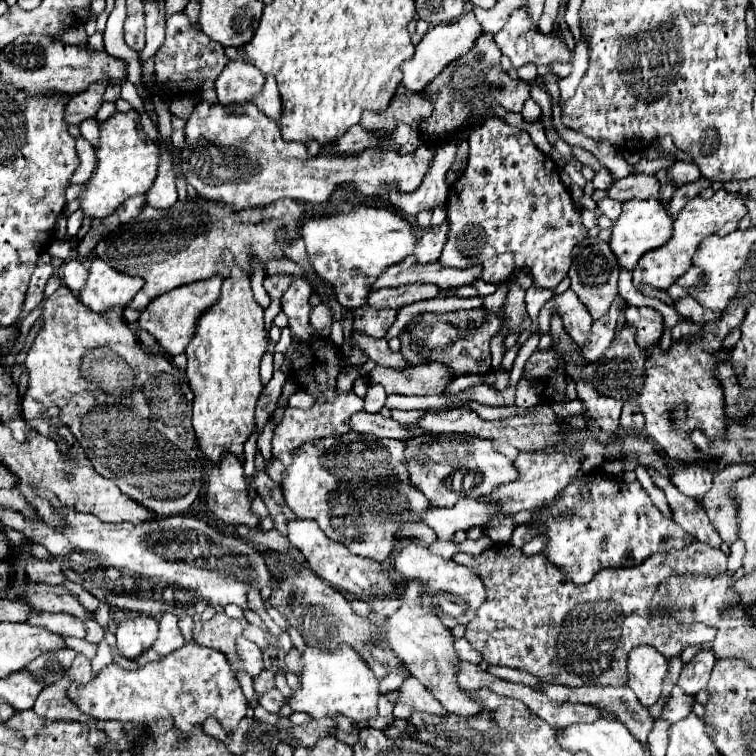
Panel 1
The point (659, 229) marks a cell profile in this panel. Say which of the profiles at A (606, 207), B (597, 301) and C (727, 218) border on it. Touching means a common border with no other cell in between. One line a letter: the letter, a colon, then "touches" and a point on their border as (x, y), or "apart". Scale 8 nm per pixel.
A: touches (620, 212)
B: touches (614, 255)
C: touches (657, 247)

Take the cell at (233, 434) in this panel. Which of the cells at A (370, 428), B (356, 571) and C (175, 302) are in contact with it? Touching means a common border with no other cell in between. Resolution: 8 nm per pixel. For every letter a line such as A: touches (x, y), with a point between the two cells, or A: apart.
A: apart
B: apart
C: touches (203, 313)

